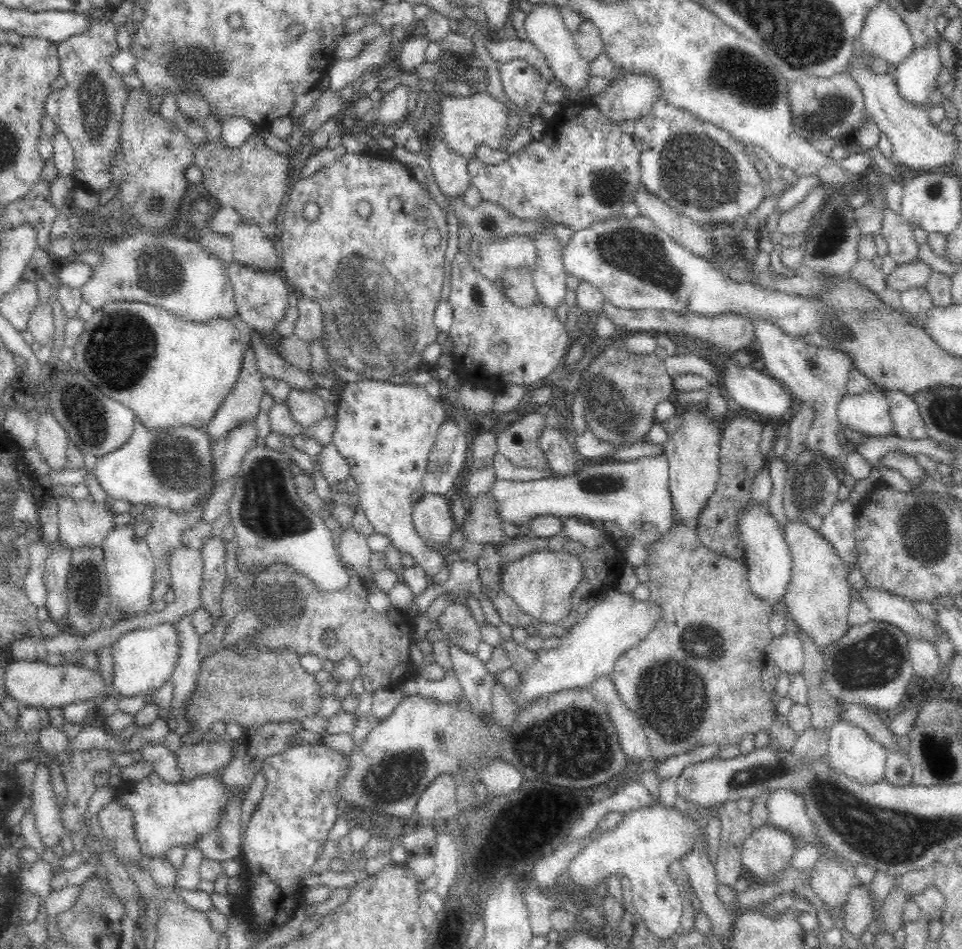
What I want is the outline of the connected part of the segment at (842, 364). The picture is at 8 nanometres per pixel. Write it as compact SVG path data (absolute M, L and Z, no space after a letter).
M760 317L749 318L754 328L755 338L760 342L760 352L764 358L765 370L776 381L779 381L797 403L806 403L814 408L814 420L803 442L804 451L819 451L840 472L846 472L856 481L870 476L871 465L861 456L845 446L840 438L839 417L837 406L843 396L847 394L846 384L850 378L852 360L847 353L837 349L823 348L806 343L800 336L790 335L782 331L774 321Z

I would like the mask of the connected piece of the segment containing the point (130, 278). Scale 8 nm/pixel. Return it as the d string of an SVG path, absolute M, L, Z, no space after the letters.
M131 229L119 235L117 240L102 242L95 251L102 254L103 262L93 268L93 276L81 289L82 300L91 304L94 311L111 302L124 301L153 304L194 324L202 324L212 319L232 319L238 315L227 266L202 247L199 241L190 241L181 235L154 236L149 230Z

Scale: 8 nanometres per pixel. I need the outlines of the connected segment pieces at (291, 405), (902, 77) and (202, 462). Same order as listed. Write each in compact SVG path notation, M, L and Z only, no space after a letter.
M291 389L285 398L285 403L294 422L304 428L310 428L326 417L325 402L314 391Z
M939 44L916 48L910 57L897 66L894 81L900 97L923 106L936 89L936 79L942 67Z
M138 422L134 423L133 427L134 430L126 444L96 461L93 474L108 498L123 500L130 505L146 504L149 507L162 507L171 512L190 512L190 508L194 508L198 500L203 500L206 506L207 500L214 491L214 483L212 483L214 465L212 465L211 442L206 428L178 426L166 430L150 430Z

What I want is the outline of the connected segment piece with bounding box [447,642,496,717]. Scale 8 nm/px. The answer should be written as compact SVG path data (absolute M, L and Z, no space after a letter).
M448 642L453 672L462 689L462 699L468 701L470 711L480 717L489 717L492 712L491 690L495 678L486 670L484 663L474 653Z

